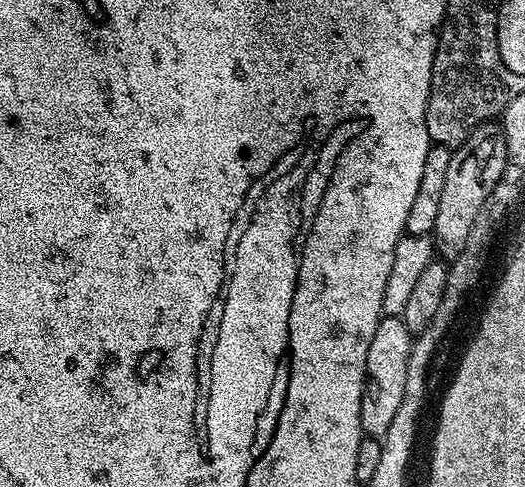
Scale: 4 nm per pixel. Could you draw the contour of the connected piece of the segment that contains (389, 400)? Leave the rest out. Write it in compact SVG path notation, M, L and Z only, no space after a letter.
M383 316L376 326L376 334L372 334L372 346L368 346L366 359L366 384L362 388L362 405L360 406L360 422L362 431L367 437L381 438L388 434L388 426L392 426L392 418L404 398L404 382L408 379L408 358L412 333L401 318Z

